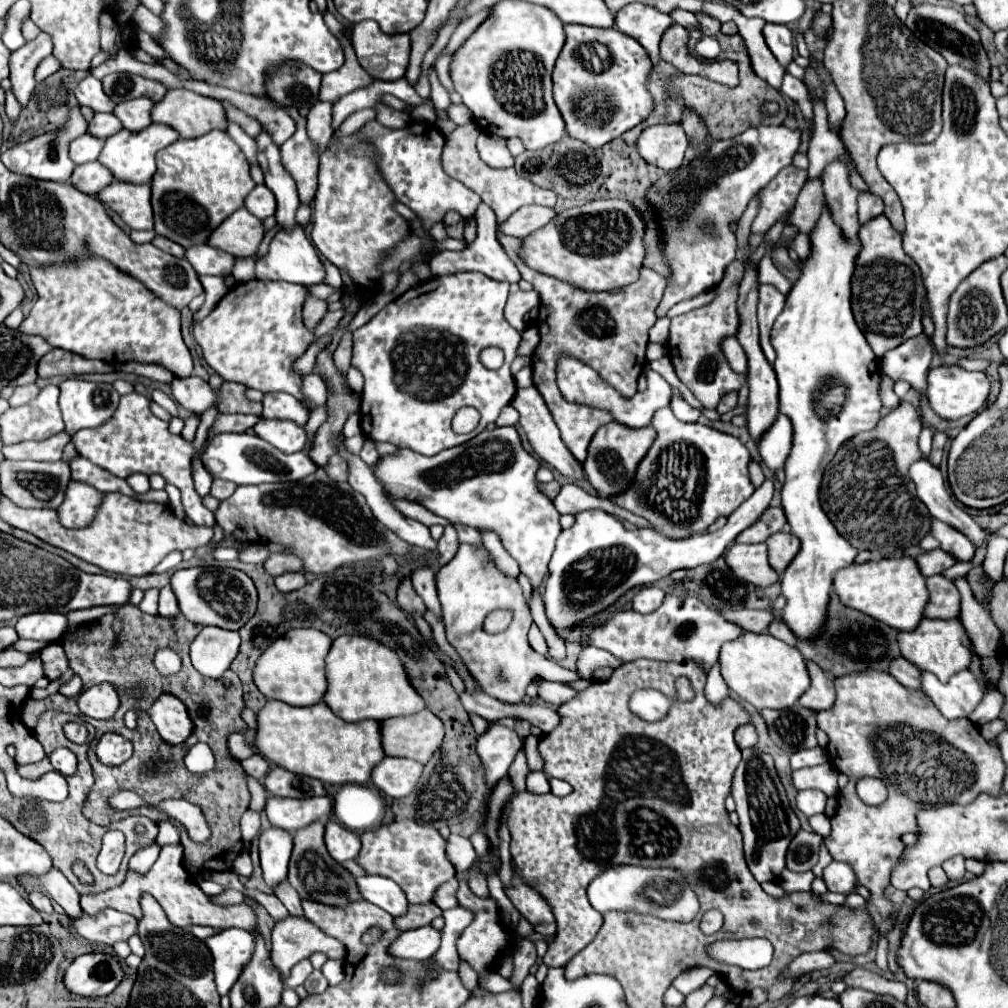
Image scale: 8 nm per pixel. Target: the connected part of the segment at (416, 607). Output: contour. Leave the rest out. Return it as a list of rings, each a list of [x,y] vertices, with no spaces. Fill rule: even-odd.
[[[405,579],[403,583],[401,583],[401,587],[399,587],[399,591],[397,591],[397,603],[399,603],[399,607],[403,609],[403,611],[407,611],[407,613],[425,613],[427,609],[423,607],[423,601],[419,599],[419,595],[415,595],[415,589],[413,589],[413,585],[409,583],[409,579]]]

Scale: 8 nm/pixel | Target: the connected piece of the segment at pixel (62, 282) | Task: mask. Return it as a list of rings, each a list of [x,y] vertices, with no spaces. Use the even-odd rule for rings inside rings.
[[[87,257],[77,265],[33,267],[31,279],[39,299],[29,317],[19,325],[19,331],[41,335],[53,347],[87,359],[101,359],[105,363],[155,363],[179,379],[193,373],[193,359],[181,337],[179,311],[151,297],[141,283],[135,283],[105,259]]]

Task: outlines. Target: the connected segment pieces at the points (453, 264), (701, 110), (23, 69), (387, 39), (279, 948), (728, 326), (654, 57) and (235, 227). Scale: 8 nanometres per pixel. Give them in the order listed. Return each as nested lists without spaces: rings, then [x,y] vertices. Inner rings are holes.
[[[479,203],[477,211],[475,211],[475,221],[477,221],[477,235],[475,241],[466,246],[463,251],[441,251],[439,255],[435,255],[429,261],[431,273],[433,275],[445,275],[445,273],[455,273],[455,271],[481,271],[491,279],[497,281],[507,281],[507,283],[515,283],[521,279],[519,271],[515,265],[511,265],[511,259],[505,253],[497,237],[495,237],[495,213],[487,203]]]
[[[695,13],[695,17],[697,17],[699,25],[693,31],[689,31],[689,41],[697,43],[701,35],[715,37],[721,43],[719,59],[731,59],[731,61],[735,61],[739,65],[739,85],[735,89],[731,89],[731,87],[719,85],[719,83],[709,81],[709,79],[699,77],[699,75],[677,75],[677,77],[667,77],[667,81],[665,81],[665,93],[671,95],[671,97],[681,99],[685,103],[685,107],[693,109],[705,121],[707,131],[709,131],[709,135],[713,139],[733,139],[735,135],[743,133],[745,129],[757,127],[757,125],[781,125],[783,119],[785,119],[785,115],[787,115],[785,101],[783,101],[783,97],[781,97],[779,91],[775,91],[761,77],[755,75],[743,37],[739,33],[737,35],[723,35],[719,31],[721,29],[721,21],[715,19],[715,17],[711,17],[711,15],[707,15],[707,13]],[[767,101],[775,101],[779,105],[779,113],[777,115],[767,117],[767,115],[761,113],[761,107]]]
[[[39,33],[37,39],[25,43],[23,47],[19,47],[17,51],[11,53],[11,61],[9,61],[11,91],[17,97],[21,109],[27,107],[29,97],[33,93],[33,87],[35,87],[33,71],[41,59],[51,55],[51,47],[53,47],[51,37],[47,33]]]
[[[361,21],[351,29],[351,45],[359,65],[375,79],[395,81],[409,65],[411,41],[407,33],[387,35],[375,21]]]
[[[287,917],[285,921],[275,923],[271,961],[279,969],[283,983],[287,981],[293,965],[315,951],[325,953],[329,959],[343,959],[341,943],[319,931],[319,927],[311,921]]]
[[[734,260],[726,268],[722,281],[715,289],[717,297],[707,307],[689,311],[671,321],[671,335],[669,335],[671,363],[681,383],[685,383],[693,391],[693,395],[703,403],[705,409],[715,409],[725,393],[741,391],[741,387],[747,383],[747,377],[735,373],[725,361],[723,353],[719,351],[719,339],[735,335],[737,327],[735,299],[738,297],[739,288],[735,281],[742,280],[744,271],[743,263]]]
[[[631,3],[615,15],[615,27],[621,33],[637,39],[643,45],[643,49],[649,53],[653,65],[657,65],[661,61],[659,41],[661,41],[663,31],[671,23],[673,21],[669,15],[659,13],[653,7],[647,7],[643,3]]]
[[[241,207],[209,235],[207,243],[211,247],[223,249],[225,253],[231,253],[233,257],[253,257],[263,239],[263,233],[263,223]]]

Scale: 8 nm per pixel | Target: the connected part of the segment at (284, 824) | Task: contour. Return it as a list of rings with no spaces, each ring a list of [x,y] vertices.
[[[267,797],[265,815],[273,827],[295,833],[315,821],[327,823],[331,819],[331,799],[311,797],[311,799],[279,799]]]

